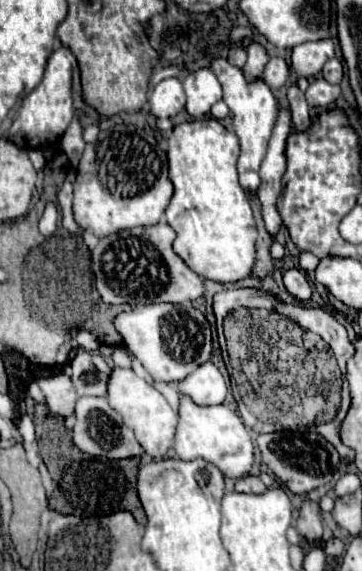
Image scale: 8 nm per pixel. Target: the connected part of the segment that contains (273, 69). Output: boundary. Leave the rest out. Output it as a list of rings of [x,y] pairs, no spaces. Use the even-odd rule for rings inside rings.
[[[271,57],[263,69],[263,81],[273,89],[281,89],[289,77],[289,65],[283,57]]]

